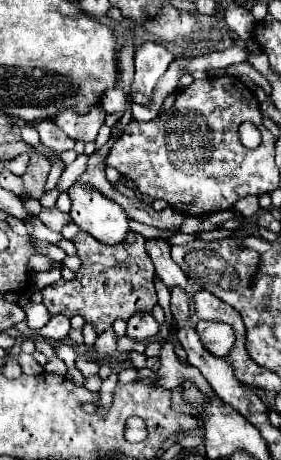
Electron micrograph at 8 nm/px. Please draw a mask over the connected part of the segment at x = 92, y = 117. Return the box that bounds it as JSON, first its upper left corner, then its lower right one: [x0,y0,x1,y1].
[51,105,105,141]

